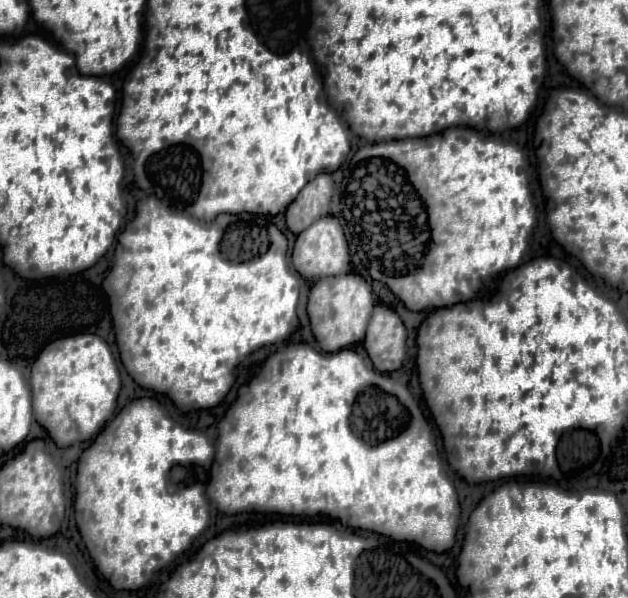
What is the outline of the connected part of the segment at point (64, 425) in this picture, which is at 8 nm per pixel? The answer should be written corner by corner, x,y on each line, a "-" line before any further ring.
76,334
58,338
42,348
34,360
30,384
36,422
64,448
94,438
110,420
120,392
120,374
108,344
100,336

